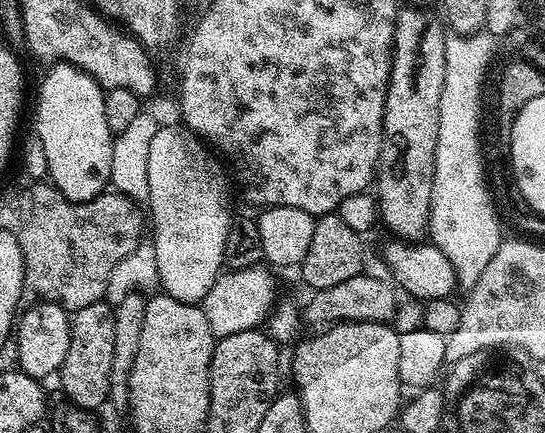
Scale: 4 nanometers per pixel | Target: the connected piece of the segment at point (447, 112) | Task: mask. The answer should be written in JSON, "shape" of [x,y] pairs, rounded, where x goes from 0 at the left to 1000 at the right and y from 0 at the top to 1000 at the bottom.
{"shape":[[[818,143],[815,166],[815,212],[807,222],[807,314],[800,333],[800,388],[793,425],[793,480],[789,483],[789,529],[785,550],[794,566],[815,582],[833,621],[839,658],[861,665],[881,647],[881,628],[895,619],[895,600],[910,591],[925,554],[921,522],[914,515],[910,471],[892,453],[892,393],[884,388],[884,333],[877,323],[877,270],[884,263],[884,187],[895,155],[890,148],[859,143]]]}

